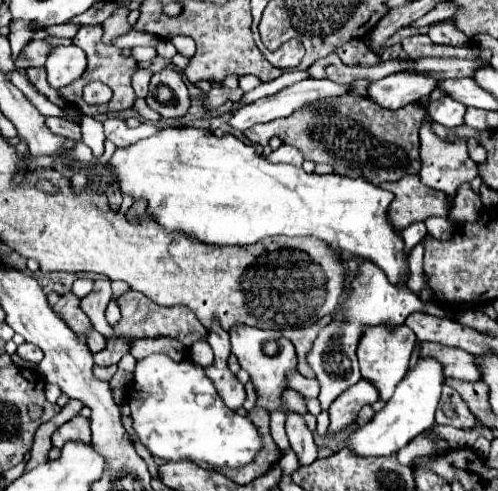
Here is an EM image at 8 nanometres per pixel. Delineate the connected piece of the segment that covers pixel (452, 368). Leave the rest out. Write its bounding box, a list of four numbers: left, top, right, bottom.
[420,342,480,382]

